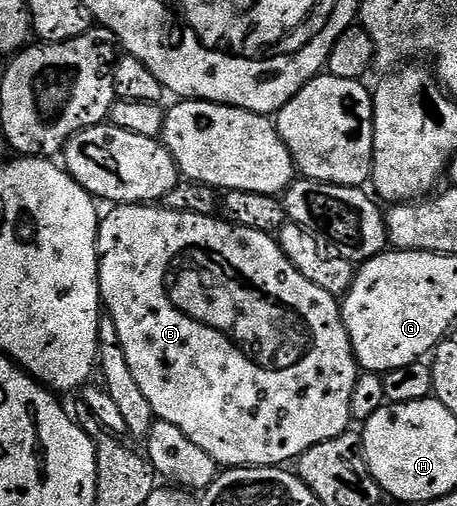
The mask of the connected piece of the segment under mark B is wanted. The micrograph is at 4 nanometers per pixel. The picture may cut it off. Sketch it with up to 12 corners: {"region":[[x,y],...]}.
{"region":[[99,223],[158,421],[223,468],[352,429],[340,299],[268,231]]}

